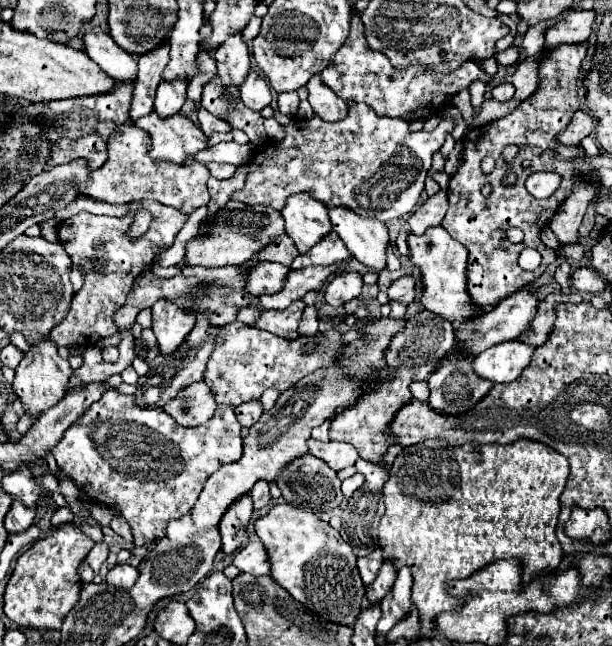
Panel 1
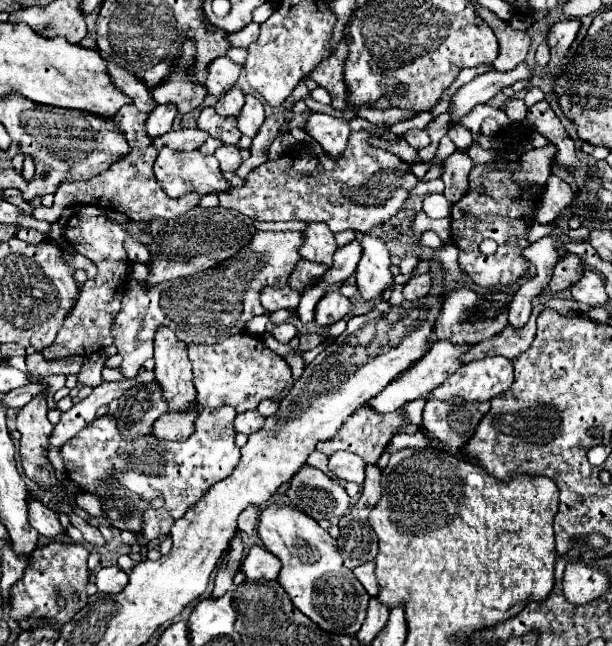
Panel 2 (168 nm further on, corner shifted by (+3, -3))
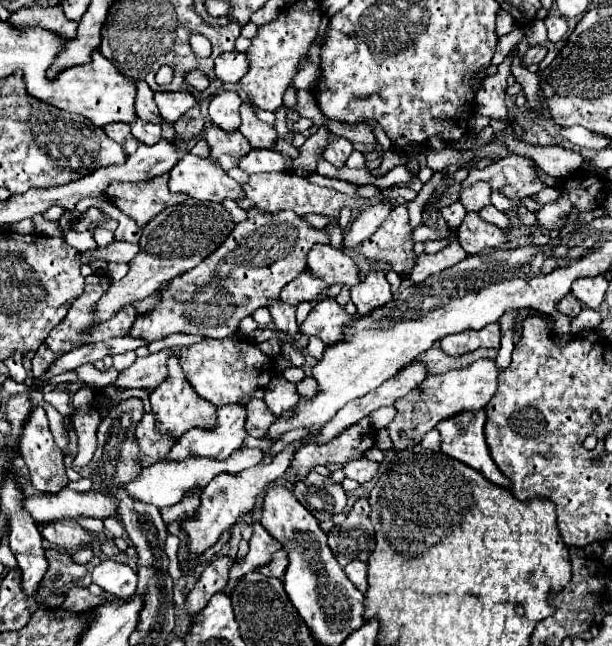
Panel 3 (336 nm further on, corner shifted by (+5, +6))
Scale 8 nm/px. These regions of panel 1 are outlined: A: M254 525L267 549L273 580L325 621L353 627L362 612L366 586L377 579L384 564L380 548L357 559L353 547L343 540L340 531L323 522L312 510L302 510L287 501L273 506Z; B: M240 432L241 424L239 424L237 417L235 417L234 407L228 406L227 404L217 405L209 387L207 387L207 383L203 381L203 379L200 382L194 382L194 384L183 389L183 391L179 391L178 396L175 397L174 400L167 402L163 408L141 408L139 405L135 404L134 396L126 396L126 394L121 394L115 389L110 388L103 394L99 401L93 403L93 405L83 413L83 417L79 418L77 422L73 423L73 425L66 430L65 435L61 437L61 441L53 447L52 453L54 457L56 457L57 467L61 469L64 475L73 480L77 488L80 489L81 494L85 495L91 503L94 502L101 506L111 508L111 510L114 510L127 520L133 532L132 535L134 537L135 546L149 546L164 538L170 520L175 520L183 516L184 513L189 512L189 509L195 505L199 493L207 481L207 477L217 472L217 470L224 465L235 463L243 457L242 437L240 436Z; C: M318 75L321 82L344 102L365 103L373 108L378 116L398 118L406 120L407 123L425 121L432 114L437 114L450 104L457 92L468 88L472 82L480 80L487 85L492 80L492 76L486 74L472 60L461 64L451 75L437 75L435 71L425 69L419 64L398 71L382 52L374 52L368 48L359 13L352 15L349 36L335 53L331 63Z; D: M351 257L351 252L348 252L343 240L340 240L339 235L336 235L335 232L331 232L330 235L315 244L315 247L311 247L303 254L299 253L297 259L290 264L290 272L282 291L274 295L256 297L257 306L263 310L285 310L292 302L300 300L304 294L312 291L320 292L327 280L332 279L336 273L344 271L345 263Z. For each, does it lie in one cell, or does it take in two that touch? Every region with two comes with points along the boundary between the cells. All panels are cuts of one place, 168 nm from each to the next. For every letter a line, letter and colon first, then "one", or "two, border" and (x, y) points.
A: two, border (357, 559), (356, 565), (365, 586)
B: two, border (217, 405), (212, 415), (205, 422), (194, 427), (180, 425), (162, 409)
C: one
D: two, border (345, 261), (311, 265), (290, 270)

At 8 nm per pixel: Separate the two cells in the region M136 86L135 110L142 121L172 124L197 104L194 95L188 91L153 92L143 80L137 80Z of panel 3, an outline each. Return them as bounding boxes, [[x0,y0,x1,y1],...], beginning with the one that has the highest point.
[[135,80,163,123],[154,91,197,124]]

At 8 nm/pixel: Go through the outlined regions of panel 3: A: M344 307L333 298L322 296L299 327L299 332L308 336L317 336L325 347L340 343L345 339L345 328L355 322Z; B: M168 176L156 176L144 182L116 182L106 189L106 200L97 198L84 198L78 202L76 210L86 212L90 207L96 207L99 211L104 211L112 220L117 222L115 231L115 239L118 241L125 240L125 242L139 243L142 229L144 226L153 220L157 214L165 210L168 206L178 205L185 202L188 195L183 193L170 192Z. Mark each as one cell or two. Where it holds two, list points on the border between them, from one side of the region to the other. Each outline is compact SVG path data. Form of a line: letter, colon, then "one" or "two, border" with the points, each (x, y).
A: one
B: two, border (106, 200), (111, 201), (143, 228)

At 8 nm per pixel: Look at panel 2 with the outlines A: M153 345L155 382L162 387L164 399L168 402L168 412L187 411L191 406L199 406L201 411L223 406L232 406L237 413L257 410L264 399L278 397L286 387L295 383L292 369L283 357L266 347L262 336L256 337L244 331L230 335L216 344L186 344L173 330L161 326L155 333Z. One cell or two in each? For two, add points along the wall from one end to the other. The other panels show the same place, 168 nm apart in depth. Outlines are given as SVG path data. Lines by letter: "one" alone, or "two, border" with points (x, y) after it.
A: two, border (188, 344), (187, 357), (191, 363), (192, 381), (197, 405)

